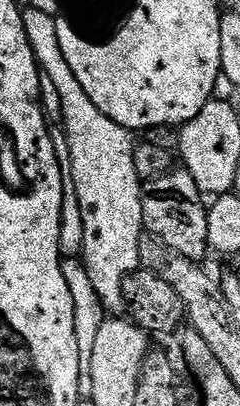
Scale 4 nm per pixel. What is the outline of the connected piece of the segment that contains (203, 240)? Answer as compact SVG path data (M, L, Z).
M174 169L168 175L159 175L150 178L143 187L143 213L145 214L144 230L152 233L156 238L160 239L171 249L175 249L175 253L179 253L188 259L198 261L204 260L205 254L210 254L211 248L209 238L205 232L205 223L209 220L209 207L204 203L203 194L199 185L195 183L191 172L186 169Z

